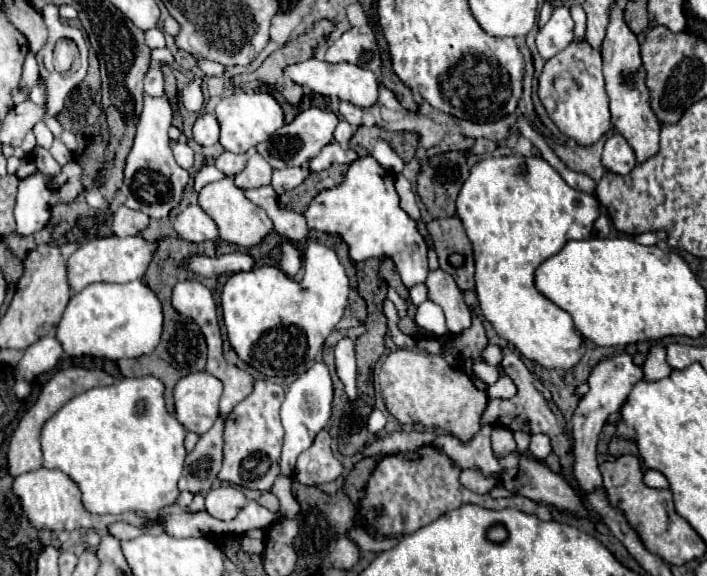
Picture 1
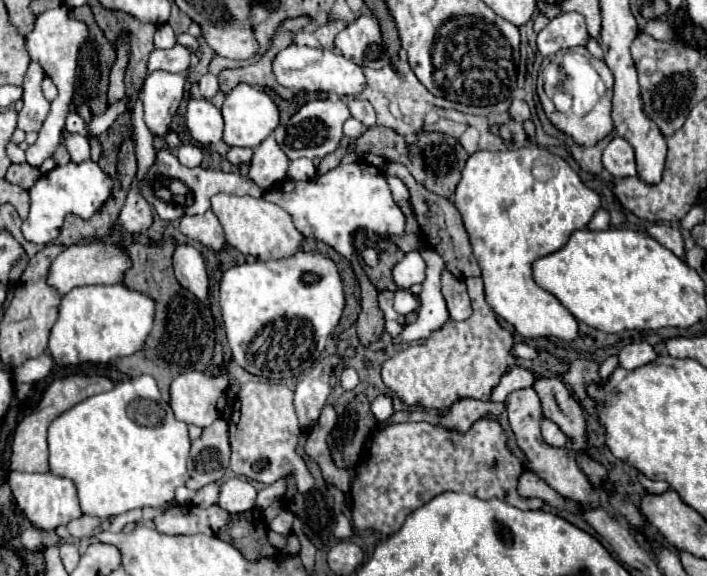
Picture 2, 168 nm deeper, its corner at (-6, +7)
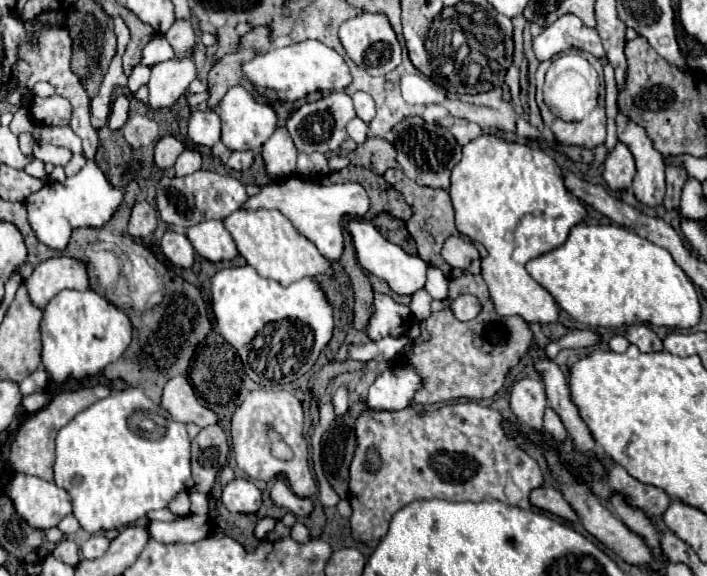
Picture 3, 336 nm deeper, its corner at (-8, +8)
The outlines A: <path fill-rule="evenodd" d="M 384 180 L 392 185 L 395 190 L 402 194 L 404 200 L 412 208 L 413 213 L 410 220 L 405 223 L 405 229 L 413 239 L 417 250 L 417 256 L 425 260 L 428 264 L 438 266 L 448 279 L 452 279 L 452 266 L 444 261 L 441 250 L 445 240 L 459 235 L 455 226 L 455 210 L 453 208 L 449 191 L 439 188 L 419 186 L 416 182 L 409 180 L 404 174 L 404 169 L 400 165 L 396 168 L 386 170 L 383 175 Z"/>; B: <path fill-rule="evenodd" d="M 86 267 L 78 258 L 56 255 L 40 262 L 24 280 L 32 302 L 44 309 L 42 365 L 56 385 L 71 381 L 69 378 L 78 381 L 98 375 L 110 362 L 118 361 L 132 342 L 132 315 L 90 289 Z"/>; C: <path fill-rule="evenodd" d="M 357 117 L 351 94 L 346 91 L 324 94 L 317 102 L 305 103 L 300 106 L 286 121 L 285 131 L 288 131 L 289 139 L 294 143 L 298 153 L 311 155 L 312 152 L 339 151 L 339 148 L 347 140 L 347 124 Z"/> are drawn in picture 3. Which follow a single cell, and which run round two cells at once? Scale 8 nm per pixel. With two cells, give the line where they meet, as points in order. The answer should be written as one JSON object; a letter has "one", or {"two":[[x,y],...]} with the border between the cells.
{"A":"one","B":{"two":[[89,289],[64,289],[43,308]]},"C":"one"}

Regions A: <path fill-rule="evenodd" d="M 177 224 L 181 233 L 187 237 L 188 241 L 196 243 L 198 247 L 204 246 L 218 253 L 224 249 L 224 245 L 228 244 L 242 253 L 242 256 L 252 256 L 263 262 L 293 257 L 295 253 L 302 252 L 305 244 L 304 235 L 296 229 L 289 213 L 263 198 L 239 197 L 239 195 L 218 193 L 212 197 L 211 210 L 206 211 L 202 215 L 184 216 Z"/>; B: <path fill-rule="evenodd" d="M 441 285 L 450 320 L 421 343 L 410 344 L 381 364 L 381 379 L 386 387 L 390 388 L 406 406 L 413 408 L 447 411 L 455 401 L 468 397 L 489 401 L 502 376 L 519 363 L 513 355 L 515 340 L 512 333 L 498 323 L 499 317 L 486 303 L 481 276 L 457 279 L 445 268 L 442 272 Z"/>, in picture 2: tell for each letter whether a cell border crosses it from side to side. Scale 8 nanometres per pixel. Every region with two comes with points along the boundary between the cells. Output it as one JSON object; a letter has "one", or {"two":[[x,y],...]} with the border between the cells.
{"A":{"two":[[211,209],[223,228],[224,238],[227,243]]},"B":{"two":[[465,280],[472,312],[463,320],[450,320]]}}

